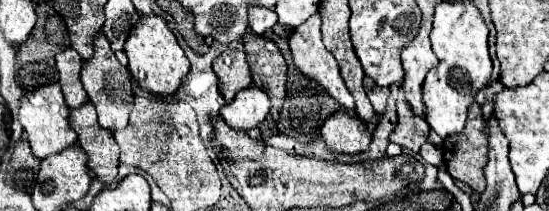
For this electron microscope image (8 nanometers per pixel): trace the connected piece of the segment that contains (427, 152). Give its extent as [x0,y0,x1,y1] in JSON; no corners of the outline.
[420,143,442,165]

